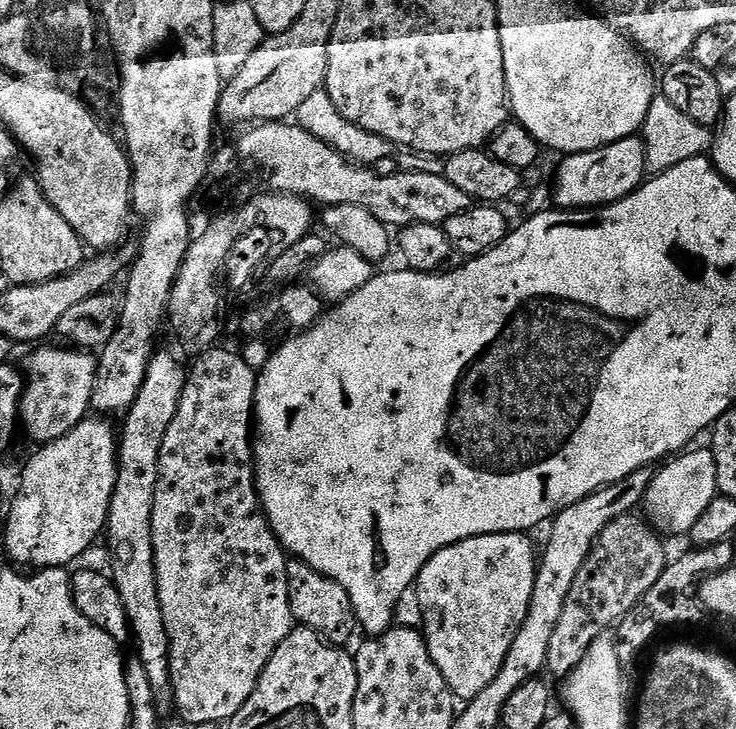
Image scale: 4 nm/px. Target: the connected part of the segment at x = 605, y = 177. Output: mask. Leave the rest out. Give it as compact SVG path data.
M631 136L605 148L589 152L574 152L563 157L556 172L555 207L560 210L603 208L635 192L646 179L646 154L643 139Z

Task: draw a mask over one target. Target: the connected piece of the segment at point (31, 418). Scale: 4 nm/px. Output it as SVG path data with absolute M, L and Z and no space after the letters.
M68 346L60 347L64 348L40 348L28 360L26 387L22 397L22 428L25 428L29 438L37 440L37 445L40 446L62 438L74 426L80 424L89 415L92 408L92 391L96 385L97 357L84 350L73 350Z

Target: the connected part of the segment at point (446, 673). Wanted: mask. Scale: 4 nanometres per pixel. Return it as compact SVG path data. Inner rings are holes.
M495 532L454 542L426 562L418 574L414 592L420 595L420 612L424 615L422 635L428 644L428 653L438 666L442 678L457 701L478 698L502 670L506 654L530 610L538 567L538 548L532 545L531 535L523 532Z

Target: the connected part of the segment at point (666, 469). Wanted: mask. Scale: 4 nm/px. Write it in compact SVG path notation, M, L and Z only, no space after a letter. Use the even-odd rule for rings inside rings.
M704 447L693 450L671 457L653 475L642 501L643 511L646 510L645 519L657 533L665 537L689 535L699 515L718 495L717 464L711 449Z

